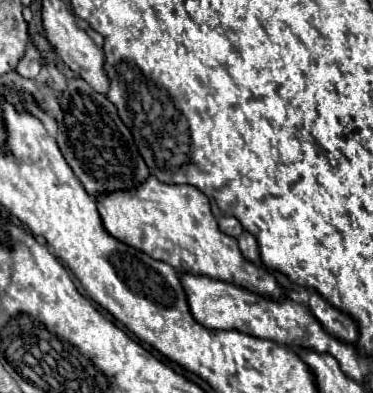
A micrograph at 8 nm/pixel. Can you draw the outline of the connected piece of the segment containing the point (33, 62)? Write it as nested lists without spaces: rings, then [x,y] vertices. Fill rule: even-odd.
[[[29,43],[29,45],[27,45],[27,51],[25,51],[25,57],[23,57],[21,63],[17,65],[17,73],[19,73],[21,77],[35,79],[35,77],[39,75],[41,67],[43,67],[43,57],[41,57],[41,53]]]

